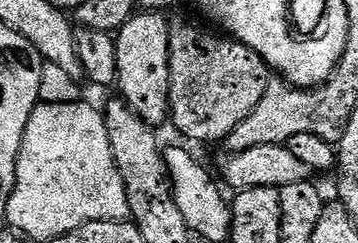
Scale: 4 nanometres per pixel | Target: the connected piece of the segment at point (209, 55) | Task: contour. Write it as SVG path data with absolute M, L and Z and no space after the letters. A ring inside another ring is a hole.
M171 22L170 25L170 117L169 122L186 139L195 139L198 143L221 144L260 105L260 97L268 89L272 78L271 68L248 45L225 34L213 35L210 31L201 31L190 23Z

